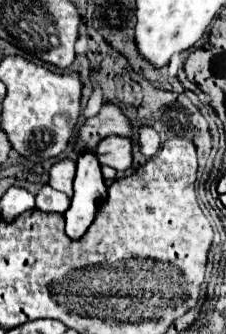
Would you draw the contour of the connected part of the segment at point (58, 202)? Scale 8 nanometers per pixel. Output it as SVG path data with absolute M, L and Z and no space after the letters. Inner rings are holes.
M43 185L35 197L35 209L43 213L65 213L69 209L69 197L51 185Z

